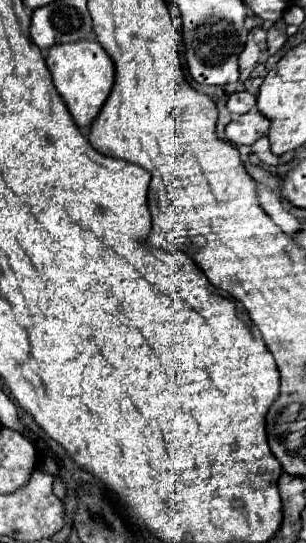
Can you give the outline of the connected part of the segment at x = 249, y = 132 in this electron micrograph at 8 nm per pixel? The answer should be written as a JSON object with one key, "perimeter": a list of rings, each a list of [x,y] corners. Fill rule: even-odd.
{"perimeter":[[[257,110],[233,118],[225,128],[225,138],[237,146],[251,146],[269,132],[271,122]]]}

